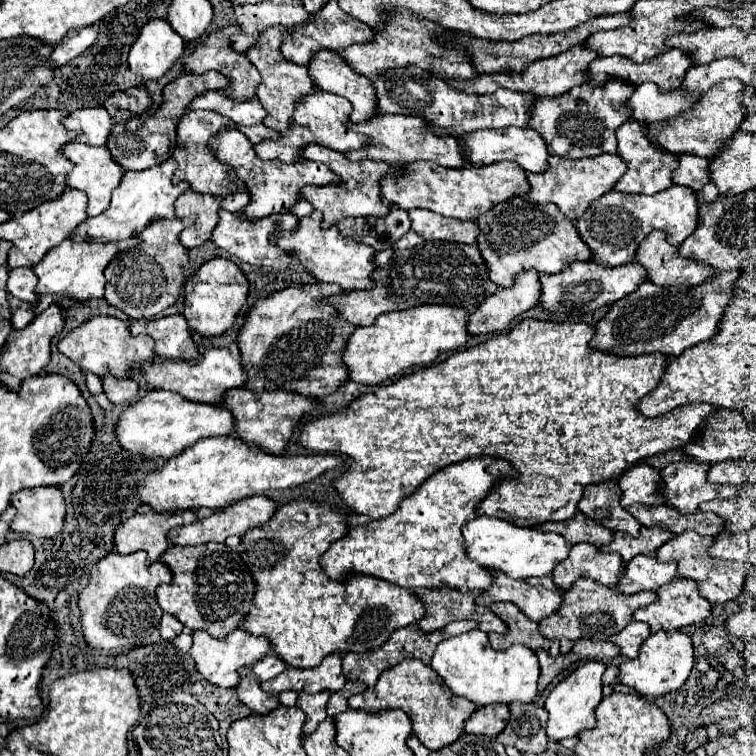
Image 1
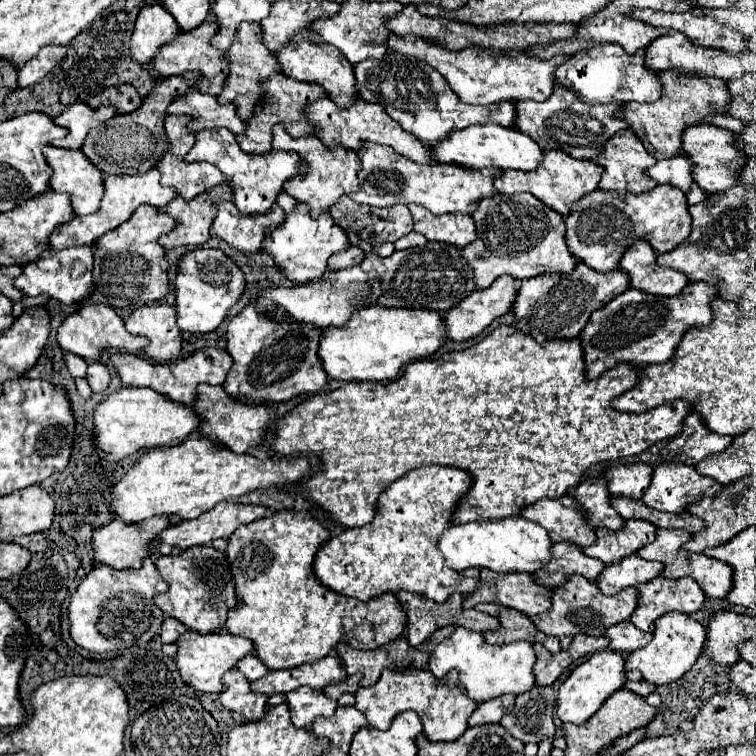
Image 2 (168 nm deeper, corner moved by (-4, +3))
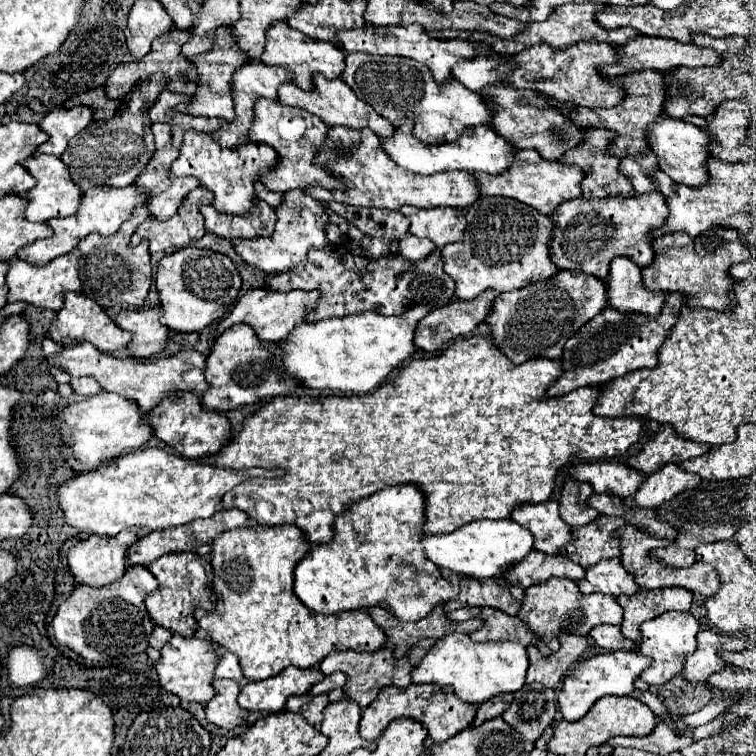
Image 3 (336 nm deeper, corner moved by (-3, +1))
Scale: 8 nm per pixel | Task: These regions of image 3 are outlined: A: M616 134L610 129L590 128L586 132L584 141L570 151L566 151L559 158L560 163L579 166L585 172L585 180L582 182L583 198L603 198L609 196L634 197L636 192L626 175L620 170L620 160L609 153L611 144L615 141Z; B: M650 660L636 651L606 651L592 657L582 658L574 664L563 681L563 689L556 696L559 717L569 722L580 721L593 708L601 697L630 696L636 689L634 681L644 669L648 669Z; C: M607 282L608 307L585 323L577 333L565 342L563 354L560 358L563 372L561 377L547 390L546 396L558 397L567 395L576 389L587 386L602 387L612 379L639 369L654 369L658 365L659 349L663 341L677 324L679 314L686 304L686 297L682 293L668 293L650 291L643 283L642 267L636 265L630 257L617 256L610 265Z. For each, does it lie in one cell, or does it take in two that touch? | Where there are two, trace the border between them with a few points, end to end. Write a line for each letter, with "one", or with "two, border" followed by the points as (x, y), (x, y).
A: one
B: one
C: two, border (666, 294), (660, 310), (655, 314), (622, 311), (613, 306), (608, 306)

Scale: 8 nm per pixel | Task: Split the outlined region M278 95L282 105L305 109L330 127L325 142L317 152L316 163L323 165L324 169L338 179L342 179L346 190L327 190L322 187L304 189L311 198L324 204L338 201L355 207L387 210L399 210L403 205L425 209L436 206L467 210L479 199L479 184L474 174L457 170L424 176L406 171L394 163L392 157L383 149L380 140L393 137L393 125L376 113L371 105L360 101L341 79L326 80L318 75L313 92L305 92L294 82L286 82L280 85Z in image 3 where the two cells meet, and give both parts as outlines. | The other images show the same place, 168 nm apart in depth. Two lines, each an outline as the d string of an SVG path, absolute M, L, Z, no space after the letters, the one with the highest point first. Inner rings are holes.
M320 75L316 76L316 89L313 92L305 92L305 90L298 87L294 82L286 82L280 85L278 90L279 102L282 105L296 106L300 109L305 109L312 115L315 115L327 125L327 127L340 126L340 128L351 129L370 129L379 136L380 139L389 140L394 135L394 127L385 120L383 116L376 113L375 109L365 101L360 101L355 95L354 91L343 83L341 79L326 80Z
M329 128L325 142L317 152L316 163L342 179L346 186L346 190L327 190L322 187L304 189L311 198L324 204L338 201L355 207L387 210L399 210L403 205L425 209L436 206L467 210L480 197L479 184L474 174L457 170L424 176L399 167L383 149L380 137L367 128Z

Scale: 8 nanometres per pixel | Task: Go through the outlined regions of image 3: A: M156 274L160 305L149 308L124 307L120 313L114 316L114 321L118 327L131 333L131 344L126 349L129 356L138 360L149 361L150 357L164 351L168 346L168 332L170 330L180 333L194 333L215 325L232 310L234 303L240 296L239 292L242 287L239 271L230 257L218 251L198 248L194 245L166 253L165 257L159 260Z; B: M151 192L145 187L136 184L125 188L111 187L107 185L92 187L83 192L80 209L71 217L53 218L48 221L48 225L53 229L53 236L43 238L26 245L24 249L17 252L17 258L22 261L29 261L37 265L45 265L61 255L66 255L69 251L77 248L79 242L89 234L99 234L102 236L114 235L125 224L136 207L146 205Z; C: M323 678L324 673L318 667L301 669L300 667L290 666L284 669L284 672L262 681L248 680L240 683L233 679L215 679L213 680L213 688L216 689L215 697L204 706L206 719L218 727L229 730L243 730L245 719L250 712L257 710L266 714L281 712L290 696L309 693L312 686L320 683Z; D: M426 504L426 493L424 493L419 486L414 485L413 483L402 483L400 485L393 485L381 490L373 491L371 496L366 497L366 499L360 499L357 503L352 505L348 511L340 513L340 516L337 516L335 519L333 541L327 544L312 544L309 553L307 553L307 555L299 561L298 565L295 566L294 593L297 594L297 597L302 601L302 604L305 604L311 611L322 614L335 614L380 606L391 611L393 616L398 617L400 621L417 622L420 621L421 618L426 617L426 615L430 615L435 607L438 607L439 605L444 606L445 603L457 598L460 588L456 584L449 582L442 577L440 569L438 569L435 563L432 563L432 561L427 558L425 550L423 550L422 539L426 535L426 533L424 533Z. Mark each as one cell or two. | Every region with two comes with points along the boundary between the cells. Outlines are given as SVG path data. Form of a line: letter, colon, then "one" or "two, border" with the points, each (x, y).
A: two, border (160, 303), (161, 316), (159, 320), (169, 330)
B: one
C: two, border (241, 683), (236, 696), (236, 702), (242, 708), (250, 711)
D: one

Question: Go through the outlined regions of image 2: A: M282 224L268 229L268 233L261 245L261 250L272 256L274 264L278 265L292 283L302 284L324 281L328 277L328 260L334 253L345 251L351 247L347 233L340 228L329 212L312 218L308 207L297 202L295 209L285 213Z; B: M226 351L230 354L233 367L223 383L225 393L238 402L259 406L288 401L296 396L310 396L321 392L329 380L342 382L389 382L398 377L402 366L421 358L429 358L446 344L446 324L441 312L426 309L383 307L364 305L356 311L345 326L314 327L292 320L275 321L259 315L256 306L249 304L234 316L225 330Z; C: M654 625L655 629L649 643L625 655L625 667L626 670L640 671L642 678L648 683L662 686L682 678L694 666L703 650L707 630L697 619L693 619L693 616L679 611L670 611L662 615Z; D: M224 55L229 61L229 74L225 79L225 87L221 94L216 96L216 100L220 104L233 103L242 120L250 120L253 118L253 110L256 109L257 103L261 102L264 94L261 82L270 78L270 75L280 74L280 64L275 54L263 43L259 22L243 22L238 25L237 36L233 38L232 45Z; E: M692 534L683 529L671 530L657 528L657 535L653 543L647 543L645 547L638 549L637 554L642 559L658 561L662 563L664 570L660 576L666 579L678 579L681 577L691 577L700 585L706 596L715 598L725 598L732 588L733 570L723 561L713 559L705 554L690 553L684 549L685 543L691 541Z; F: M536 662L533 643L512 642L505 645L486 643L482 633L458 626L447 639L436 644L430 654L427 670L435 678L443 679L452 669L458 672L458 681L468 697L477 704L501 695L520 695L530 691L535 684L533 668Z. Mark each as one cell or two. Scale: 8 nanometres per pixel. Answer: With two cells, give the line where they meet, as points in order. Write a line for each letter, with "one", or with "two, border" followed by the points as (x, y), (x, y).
A: one
B: two, border (323, 328), (316, 353), (318, 361), (329, 379)
C: one
D: one
E: one
F: one

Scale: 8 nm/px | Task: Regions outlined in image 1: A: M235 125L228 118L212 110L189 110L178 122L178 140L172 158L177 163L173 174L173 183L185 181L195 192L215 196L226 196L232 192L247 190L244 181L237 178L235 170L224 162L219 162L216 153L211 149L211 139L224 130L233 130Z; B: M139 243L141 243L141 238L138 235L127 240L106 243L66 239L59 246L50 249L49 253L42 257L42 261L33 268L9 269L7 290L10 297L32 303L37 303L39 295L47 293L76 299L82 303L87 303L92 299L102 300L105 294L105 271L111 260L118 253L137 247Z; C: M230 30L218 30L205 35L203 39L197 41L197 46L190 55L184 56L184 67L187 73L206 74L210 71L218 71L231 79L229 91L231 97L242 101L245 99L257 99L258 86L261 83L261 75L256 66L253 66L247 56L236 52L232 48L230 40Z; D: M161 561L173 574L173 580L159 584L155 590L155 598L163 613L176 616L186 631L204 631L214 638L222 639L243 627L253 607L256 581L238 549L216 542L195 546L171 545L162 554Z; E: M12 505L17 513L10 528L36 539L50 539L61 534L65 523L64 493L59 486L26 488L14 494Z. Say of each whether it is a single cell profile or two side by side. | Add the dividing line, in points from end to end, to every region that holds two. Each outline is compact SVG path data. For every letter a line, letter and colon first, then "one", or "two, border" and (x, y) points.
A: one
B: two, border (33, 268), (33, 273), (37, 280), (34, 291), (38, 295)
C: one
D: one
E: one

